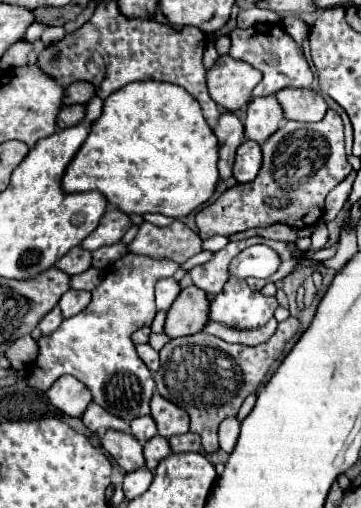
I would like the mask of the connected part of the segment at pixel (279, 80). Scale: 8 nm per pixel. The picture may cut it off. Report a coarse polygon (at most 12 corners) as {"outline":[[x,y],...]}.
{"outline":[[281,26],[235,28],[229,56],[263,74],[253,96],[309,88],[313,72]]}

